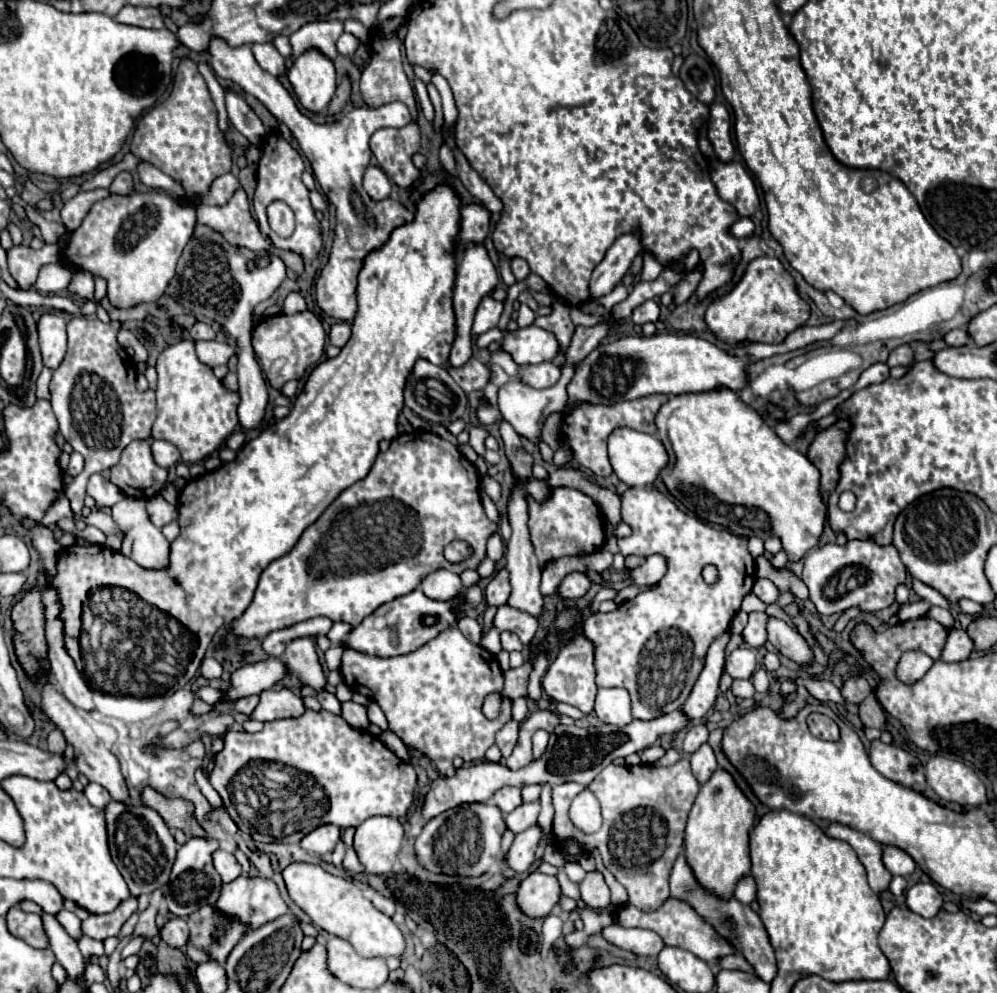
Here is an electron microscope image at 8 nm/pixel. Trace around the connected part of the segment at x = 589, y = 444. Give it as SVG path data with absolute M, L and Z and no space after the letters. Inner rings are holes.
M649 395L649 397L641 397L641 399L633 399L629 403L617 403L617 407L605 407L605 405L577 405L575 411L571 411L571 415L563 417L563 445L569 445L575 453L573 461L581 467L591 469L597 477L607 477L613 473L609 459L607 459L607 437L613 429L617 427L631 427L635 431L643 431L643 433L655 433L655 423L653 417L659 411L659 407L667 401L665 395Z

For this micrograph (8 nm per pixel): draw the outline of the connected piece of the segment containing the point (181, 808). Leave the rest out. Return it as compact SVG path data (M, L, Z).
M145 787L139 795L139 805L155 809L171 829L183 829L187 837L207 837L205 829L195 817L195 807L191 801L181 797L165 797L151 787Z

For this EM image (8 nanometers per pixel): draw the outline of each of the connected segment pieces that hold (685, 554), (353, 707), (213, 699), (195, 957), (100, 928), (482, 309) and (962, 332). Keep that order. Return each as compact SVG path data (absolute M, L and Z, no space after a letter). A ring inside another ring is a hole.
M629 487L623 495L621 495L621 521L627 523L631 527L631 535L619 539L619 551L623 555L655 555L661 553L669 559L669 569L667 575L661 579L661 583L657 583L655 589L639 593L633 601L625 601L631 603L633 607L627 609L619 609L617 613L617 623L615 629L629 633L629 635L607 635L601 633L601 613L593 613L587 617L583 633L585 637L593 643L595 647L595 683L597 687L623 687L629 691L631 695L631 713L633 719L655 719L661 717L665 713L671 713L675 709L679 709L703 665L705 665L705 655L709 645L723 633L727 633L731 619L735 617L735 613L741 607L741 601L747 593L751 593L753 583L755 583L755 559L751 557L751 553L747 551L747 539L733 533L729 533L728 529L717 525L707 525L703 521L699 521L693 515L687 515L683 511L679 511L675 507L673 501L669 501L665 495L661 495L657 489L649 489L649 487ZM705 565L715 565L719 571L719 585L707 585L701 577L701 569ZM657 637L657 645L647 649L647 643ZM665 651L669 651L669 667L653 667L653 665L663 665L667 659Z
M353 701L341 703L341 717L355 729L367 729L369 719L367 719L367 711L363 705L357 705Z
M210 686L202 687L197 692L195 692L195 698L197 695L197 698L205 701L206 703L210 705L216 704L216 702L219 702L223 698L223 690L220 689L213 689Z
M187 943L187 957L189 957L191 961L195 961L195 963L203 963L203 961L209 961L209 959L211 959L207 951L197 949L197 947L191 945L191 943Z
M129 897L123 901L115 911L105 913L105 915L89 915L83 921L83 935L93 937L93 939L107 939L113 935L119 935L123 923L137 911L137 899Z
M491 295L483 297L483 301L477 307L475 323L473 323L473 335L481 335L493 327L497 327L499 317L503 313L503 303L495 301Z
M953 329L949 331L945 337L943 337L951 347L961 347L961 345L967 345L971 341L967 329Z

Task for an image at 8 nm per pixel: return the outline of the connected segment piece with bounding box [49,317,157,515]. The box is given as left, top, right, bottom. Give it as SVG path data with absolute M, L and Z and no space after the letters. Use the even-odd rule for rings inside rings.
M73 317L67 323L67 355L53 371L49 385L51 407L59 421L59 431L67 443L85 457L83 473L73 479L65 497L71 503L71 511L79 515L84 507L89 475L111 469L119 463L121 451L135 439L149 439L155 413L155 391L139 393L135 389L137 363L117 343L117 331L111 323L103 323L97 317Z

